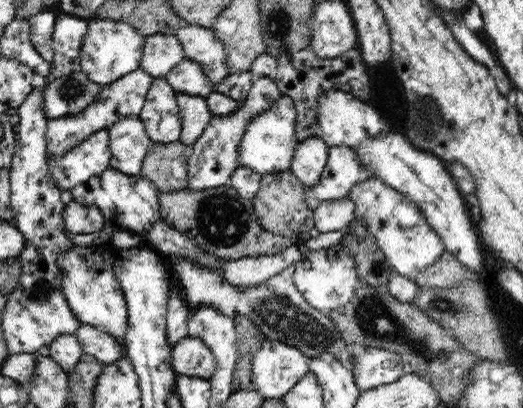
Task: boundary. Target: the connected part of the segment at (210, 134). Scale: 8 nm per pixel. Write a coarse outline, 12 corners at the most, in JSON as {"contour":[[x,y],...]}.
{"contour":[[256,78],[234,112],[212,115],[190,146],[188,188],[229,186],[238,147],[281,95]]}

